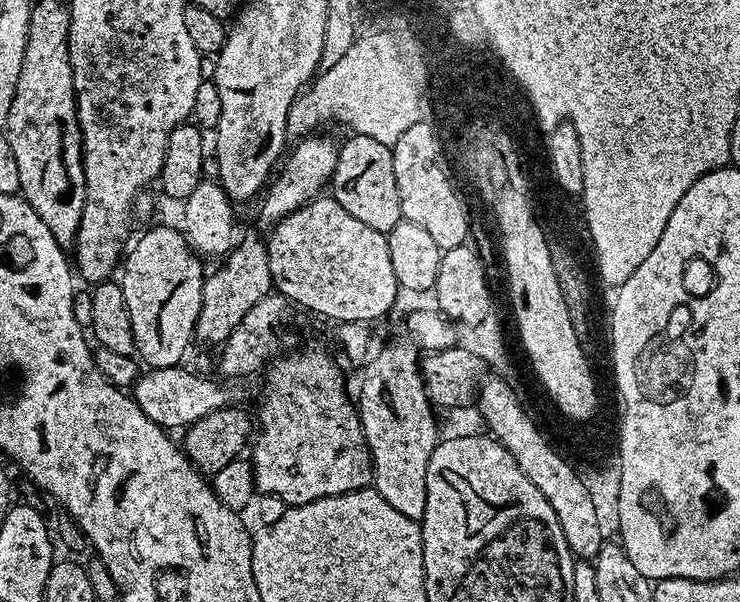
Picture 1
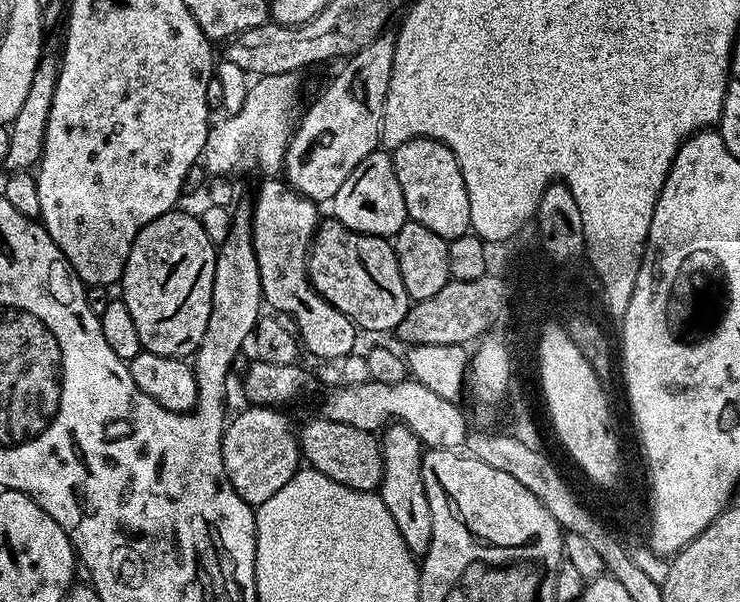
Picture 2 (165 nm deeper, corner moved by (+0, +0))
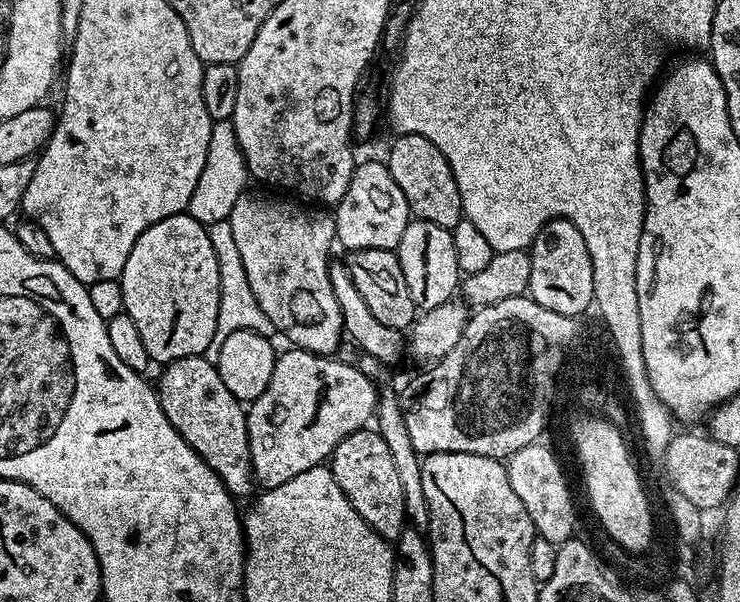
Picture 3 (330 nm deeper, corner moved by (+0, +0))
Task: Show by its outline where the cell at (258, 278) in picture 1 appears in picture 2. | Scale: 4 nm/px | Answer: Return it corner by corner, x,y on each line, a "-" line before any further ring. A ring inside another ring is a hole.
385,30
370,46
347,57
344,69
325,86
324,93
308,109
303,109
285,150
282,176
307,200
332,201
342,182
350,178
354,166
381,147
384,97
388,95
395,49
395,35

